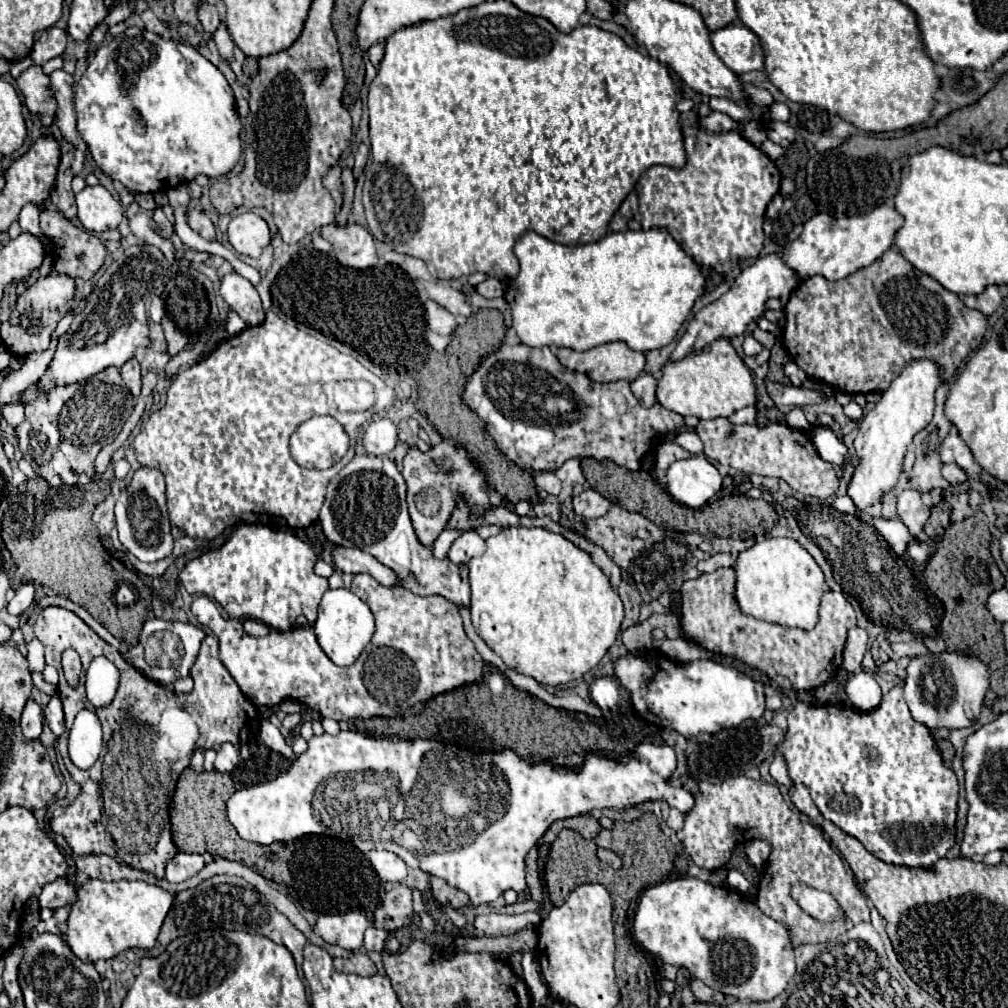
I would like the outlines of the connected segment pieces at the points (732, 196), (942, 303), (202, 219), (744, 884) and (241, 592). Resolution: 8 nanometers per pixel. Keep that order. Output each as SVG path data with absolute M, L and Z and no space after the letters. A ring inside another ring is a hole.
M699 130L695 136L689 136L685 138L685 152L687 152L687 164L683 168L671 168L671 166L653 166L649 168L637 182L637 192L639 192L639 216L641 216L641 226L645 230L649 228L655 228L655 226L667 226L669 232L675 236L675 240L679 240L685 248L685 252L697 262L701 264L703 268L711 268L711 270L717 270L719 274L727 274L739 260L743 258L757 258L761 248L763 248L763 240L765 240L765 234L763 234L763 220L765 220L765 208L767 204L771 202L771 198L779 192L779 186L781 186L781 174L775 166L775 162L763 154L755 144L751 144L749 140L745 140L739 132L705 132L705 130Z
M893 248L871 266L843 280L831 282L823 276L803 280L785 306L785 318L783 346L787 354L807 376L829 384L833 392L845 394L885 392L907 362L921 358L933 360L939 366L941 382L951 382L965 358L981 346L987 334L987 318L981 312L967 308L953 292L947 292L937 280L913 268Z
M191 210L189 216L187 216L187 222L189 222L189 226L191 226L201 238L205 238L205 240L215 240L215 238L217 238L213 222L211 222L203 212Z
M735 868L729 870L729 874L727 874L727 884L729 884L733 890L741 892L741 894L747 894L747 892L751 890L751 886L753 886L753 884L751 884L741 872L737 872Z
M241 523L235 526L229 540L221 548L209 550L187 562L185 568L179 572L179 582L189 594L205 594L219 602L227 610L229 618L255 618L265 622L269 628L285 632L295 626L295 618L299 614L303 614L309 624L313 624L317 618L321 596L327 592L329 584L327 578L321 578L313 572L315 562L317 556L313 548L297 536L287 532L275 532L261 524Z

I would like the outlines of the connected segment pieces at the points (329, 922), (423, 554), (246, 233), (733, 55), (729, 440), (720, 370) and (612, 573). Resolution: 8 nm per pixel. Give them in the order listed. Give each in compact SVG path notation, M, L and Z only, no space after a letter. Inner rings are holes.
M361 912L319 914L315 934L319 934L327 944L335 944L345 950L359 950L363 946L363 934L367 924L369 922L365 914Z
M369 454L355 456L339 470L329 482L319 522L331 542L345 548L359 548L395 570L403 580L403 588L419 596L437 594L455 606L469 608L471 590L469 584L461 580L459 568L451 560L433 558L433 552L417 540L407 512L405 480L389 458Z
M245 212L235 216L227 228L229 244L251 258L259 258L263 248L269 244L271 234L265 220L253 212Z
M733 24L711 32L711 44L719 58L737 74L765 70L765 52L761 40L743 24Z
M723 420L723 422L703 424L703 430L699 424L695 432L705 444L707 458L719 460L721 464L731 466L735 470L743 470L743 472L751 472L759 476L783 478L793 490L797 490L803 496L811 496L811 498L833 496L839 488L839 478L833 472L833 466L817 454L809 438L809 432L805 430L795 430L795 428L789 428L787 424L777 424L777 422L771 426L759 428L759 426L747 426L747 424L735 426L729 420ZM705 432L715 432L715 434L705 434ZM705 438L713 438L709 446Z
M719 338L701 352L693 352L685 360L669 362L663 368L663 378L657 386L657 400L667 410L681 416L697 416L699 420L711 420L719 416L731 416L733 412L757 404L757 388L745 362L739 358L729 340Z
M565 530L565 538L567 540L571 540L575 546L579 546L581 550L585 550L585 552L589 552L591 554L591 558L593 558L593 562L609 576L609 580L611 580L611 586L613 588L617 588L617 584L621 582L621 570L617 568L617 564L605 554L605 550L601 548L601 546L597 546L597 544L593 544L593 542L589 542L587 538L583 538L581 534L577 534L577 532L571 532L571 530Z

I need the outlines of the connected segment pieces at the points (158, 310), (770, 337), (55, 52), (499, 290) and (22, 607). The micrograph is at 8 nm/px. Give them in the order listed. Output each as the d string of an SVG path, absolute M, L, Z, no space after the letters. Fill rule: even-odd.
M159 296L151 298L151 302L149 302L149 318L151 318L153 322L161 322L163 314L165 314L165 304L163 304L163 300L161 300Z
M759 327L754 329L752 335L767 349L771 349L776 341L775 333L764 332Z
M53 26L37 38L37 42L33 44L33 50L31 50L31 58L35 64L41 66L51 58L61 56L65 52L65 46L67 46L67 32L59 26Z
M487 278L485 282L481 282L477 288L475 288L483 298L501 298L503 296L503 286L497 278Z
M23 584L23 586L15 592L15 598L7 604L7 612L9 612L9 614L15 614L15 616L19 616L21 612L25 612L25 610L33 604L33 594L35 594L33 584Z

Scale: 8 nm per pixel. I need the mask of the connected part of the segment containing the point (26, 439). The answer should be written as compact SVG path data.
M107 368L95 376L91 376L85 382L69 384L63 388L51 388L49 392L39 392L35 386L31 386L25 392L25 400L29 402L25 406L25 422L15 428L19 448L25 456L25 460L37 468L39 476L45 478L51 486L61 484L75 484L79 474L95 474L95 456L99 450L115 440L115 436L121 432L121 426L133 412L133 394L123 384L119 368Z

